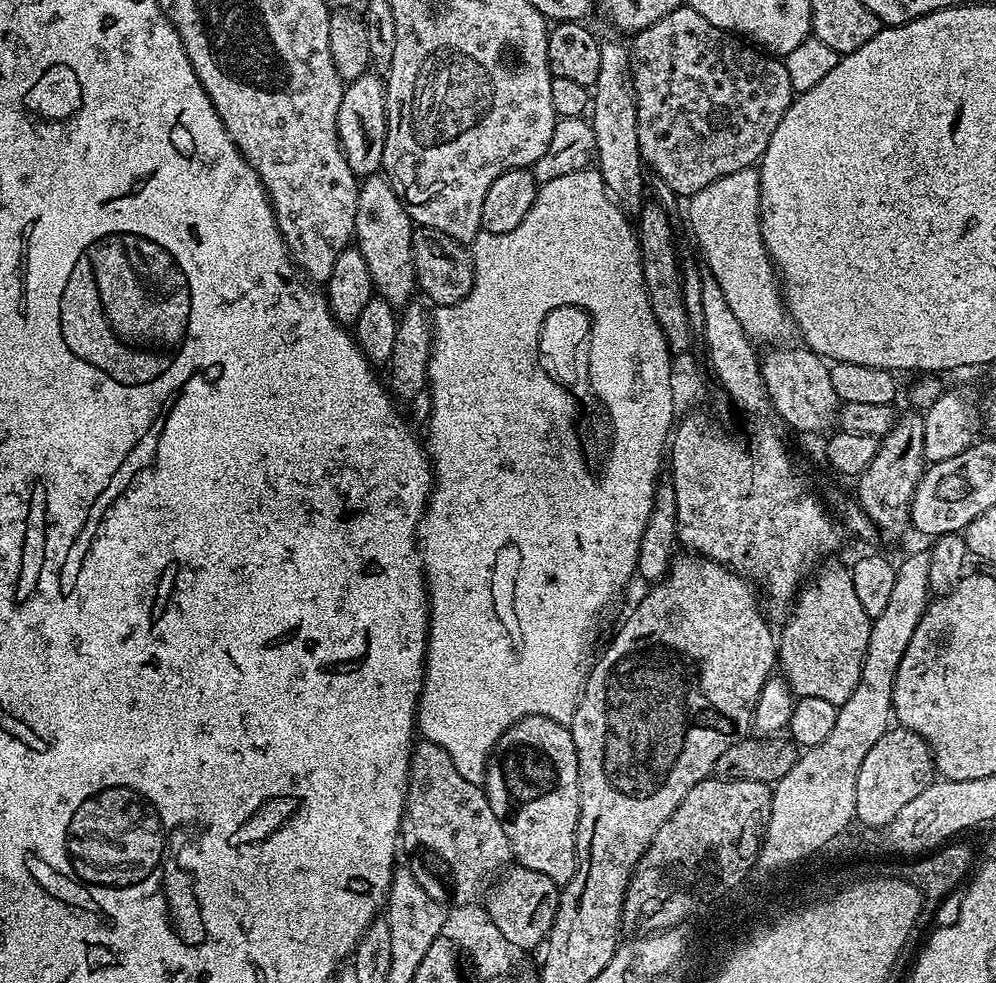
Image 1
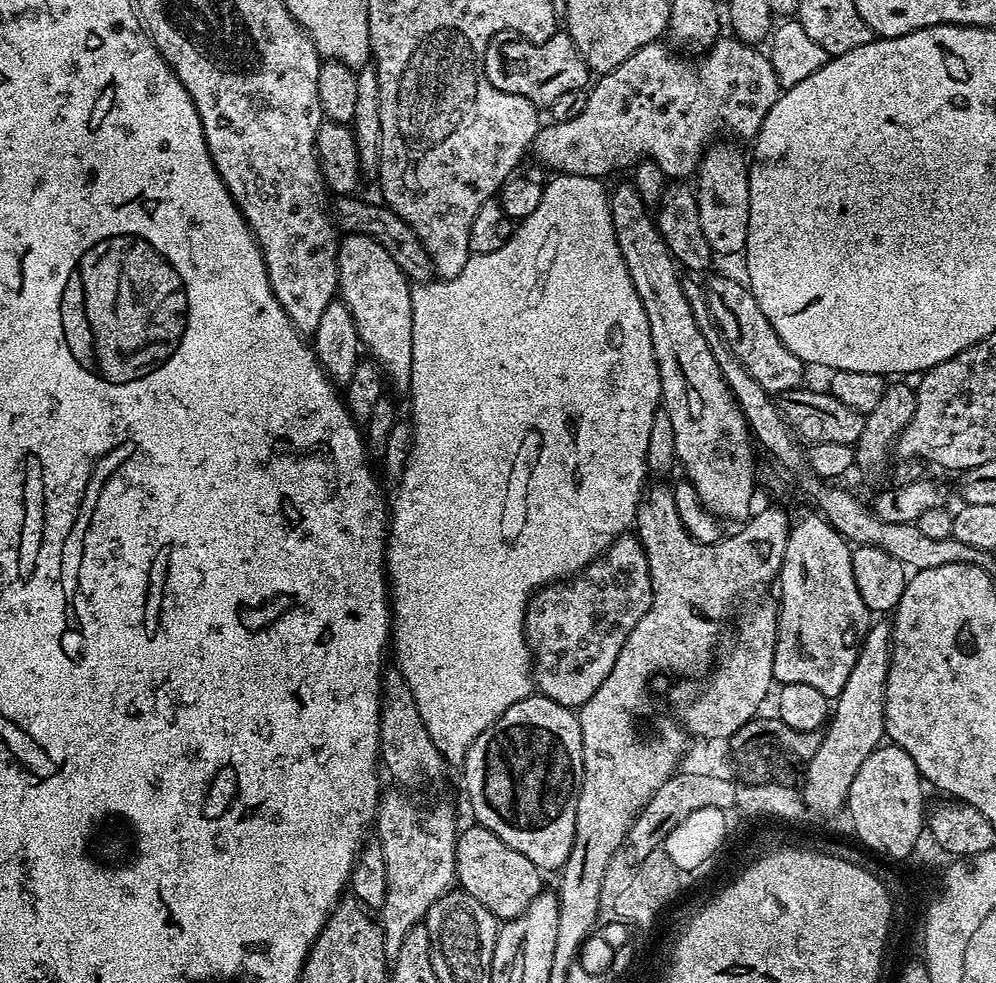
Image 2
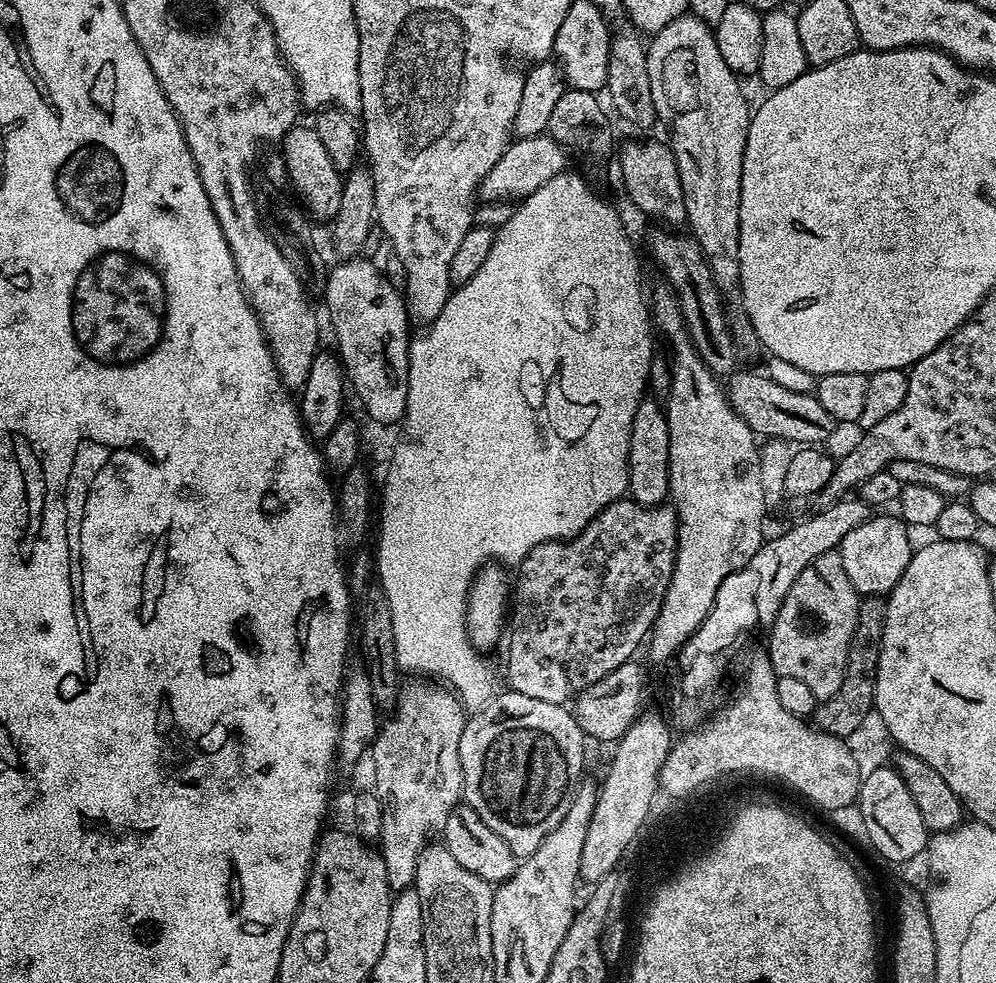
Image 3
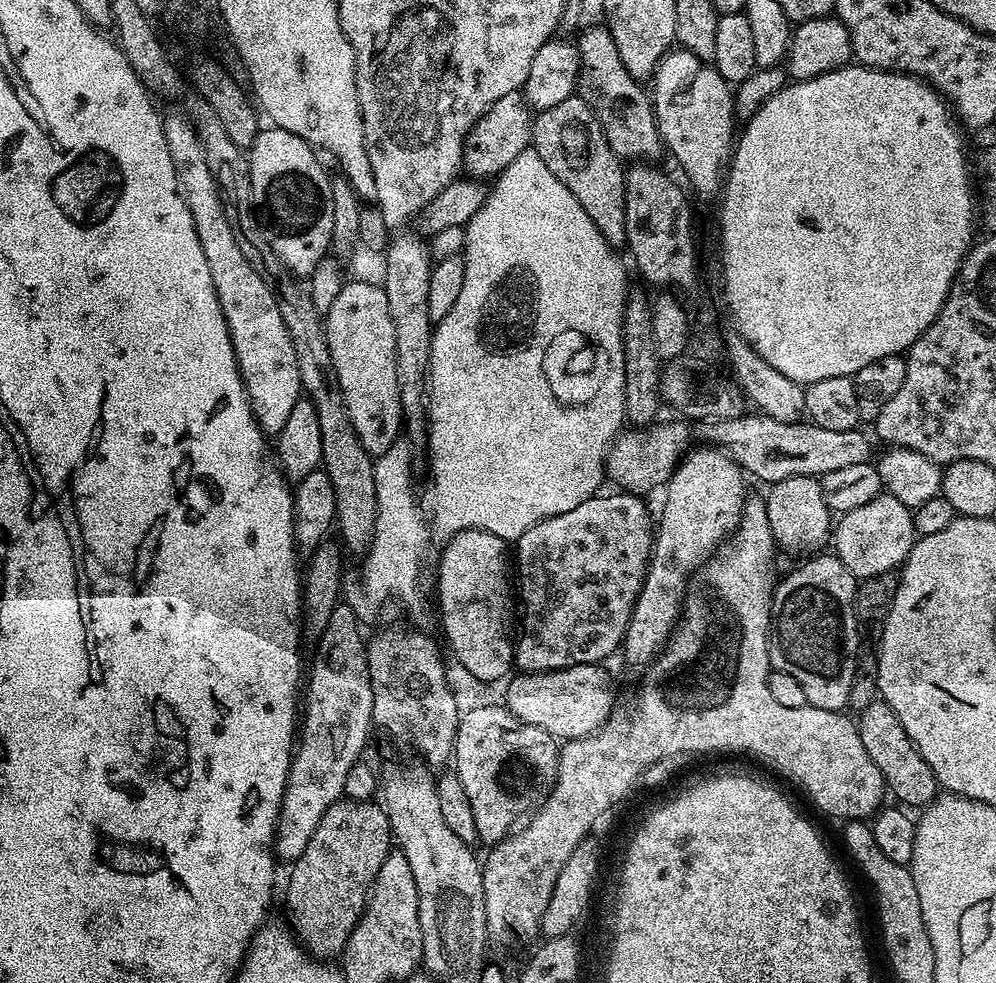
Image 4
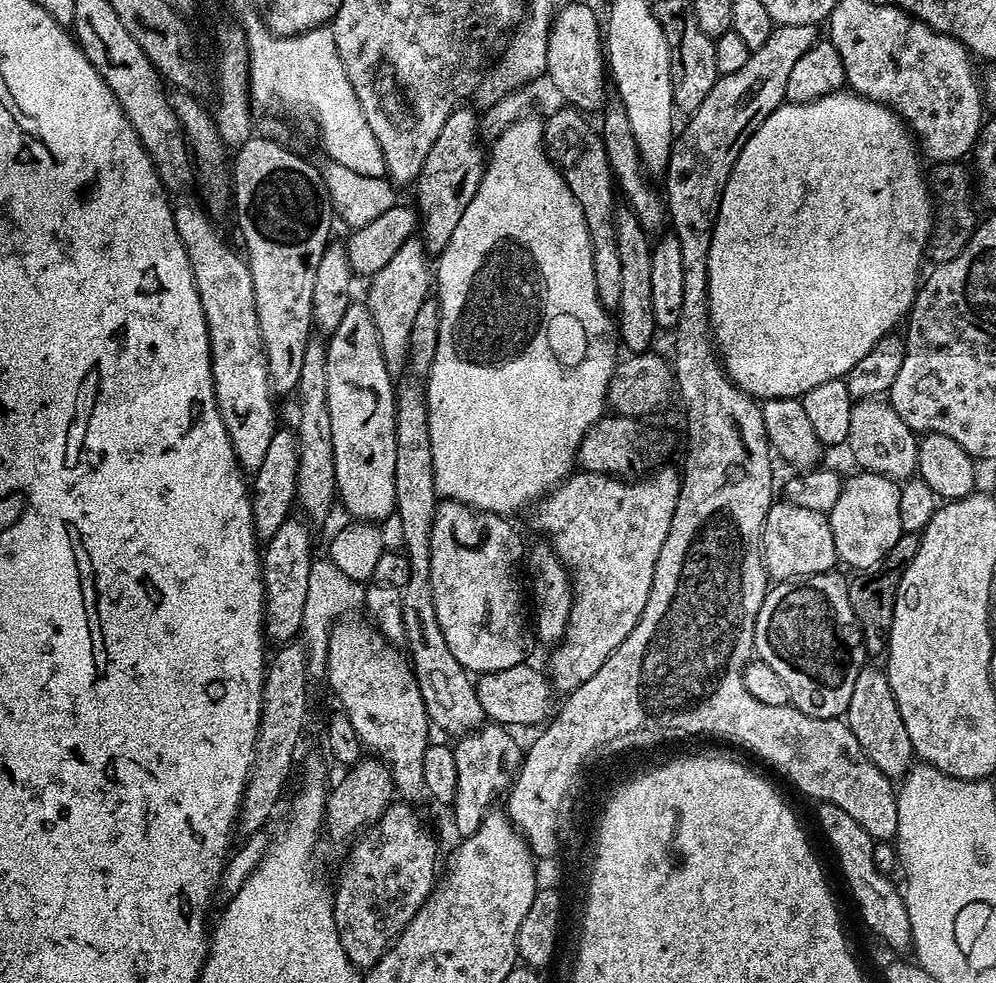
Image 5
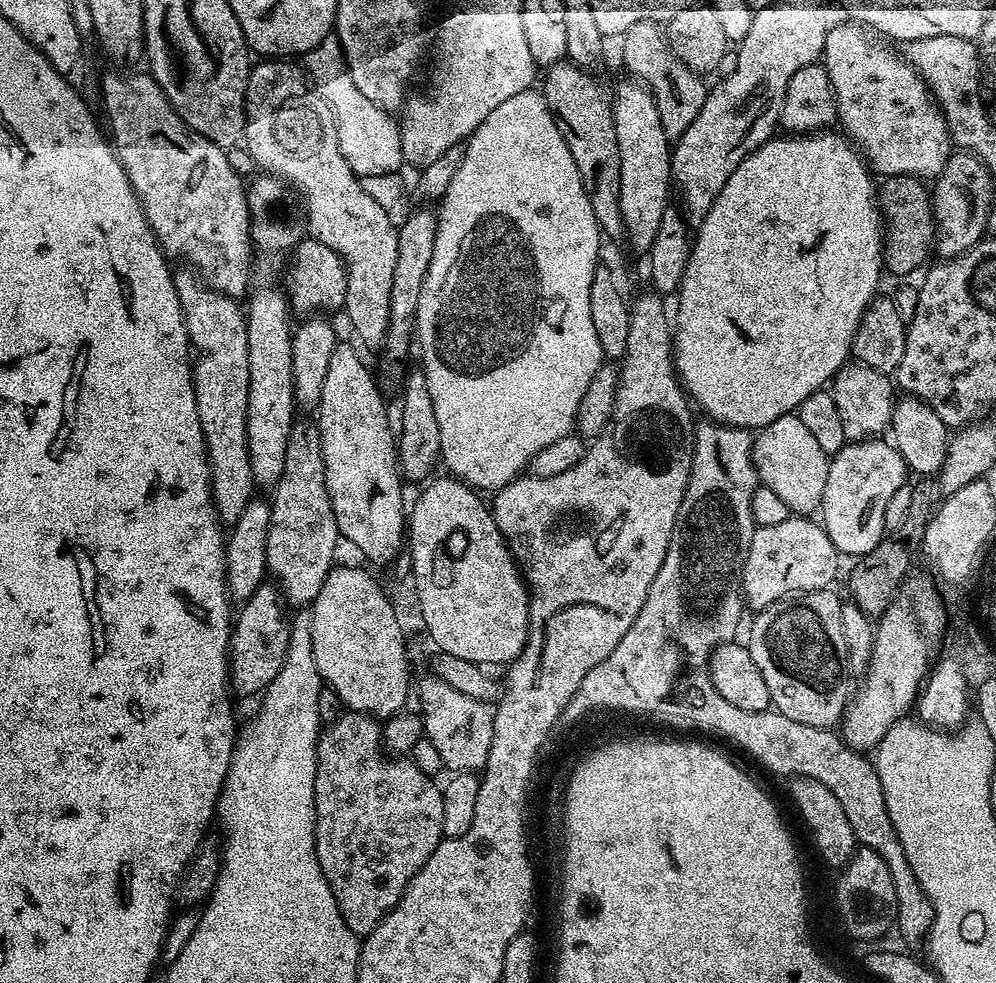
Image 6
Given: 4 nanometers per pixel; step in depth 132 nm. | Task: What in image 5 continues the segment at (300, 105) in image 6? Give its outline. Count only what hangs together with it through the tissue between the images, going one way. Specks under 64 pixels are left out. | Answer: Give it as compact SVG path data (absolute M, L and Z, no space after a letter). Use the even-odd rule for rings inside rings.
M420 242L402 245L394 254L394 258L390 258L390 262L382 266L382 270L378 270L370 277L366 303L374 318L374 326L378 330L386 370L393 378L400 378L400 375L406 372L410 325L418 314L418 306L422 306L422 302L429 299L430 285L433 280L429 257L424 251L423 243Z

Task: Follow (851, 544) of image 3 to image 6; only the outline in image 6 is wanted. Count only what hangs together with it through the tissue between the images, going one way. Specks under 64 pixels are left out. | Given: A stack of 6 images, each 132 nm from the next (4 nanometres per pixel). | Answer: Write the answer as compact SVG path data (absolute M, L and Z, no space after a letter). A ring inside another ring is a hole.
M873 438L871 440L858 440L845 443L842 450L828 462L828 473L826 474L826 486L822 490L822 498L818 509L819 519L824 525L826 534L830 534L830 542L845 557L859 558L870 554L874 546L884 541L886 535L886 502L899 488L905 487L906 478L910 473L902 454L896 449L896 445L884 438Z

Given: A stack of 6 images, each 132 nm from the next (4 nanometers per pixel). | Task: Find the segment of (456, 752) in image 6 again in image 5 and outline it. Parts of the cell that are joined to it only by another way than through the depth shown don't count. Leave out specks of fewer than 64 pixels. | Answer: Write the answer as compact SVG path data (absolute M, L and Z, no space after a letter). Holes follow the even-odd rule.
M408 384L402 387L396 394L396 453L394 454L394 490L396 491L396 511L395 515L400 516L400 532L404 535L404 547L402 552L408 557L410 576L406 582L402 592L402 626L404 627L403 643L408 644L406 647L407 655L410 657L410 663L413 672L416 673L416 681L418 682L418 690L422 690L422 698L424 705L428 711L428 719L433 725L436 724L444 732L449 732L452 738L459 738L468 735L469 732L475 732L477 728L485 723L486 717L482 710L482 702L476 693L476 686L473 677L458 662L458 658L454 658L454 654L450 654L450 646L446 646L446 638L442 635L442 626L438 626L438 610L434 610L434 590L430 586L430 530L434 522L434 514L436 513L436 505L438 503L438 489L436 487L436 471L434 470L434 454L430 450L430 422L428 421L428 398L423 387L420 388L416 384Z

